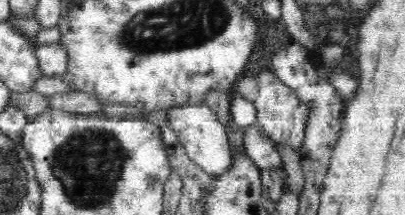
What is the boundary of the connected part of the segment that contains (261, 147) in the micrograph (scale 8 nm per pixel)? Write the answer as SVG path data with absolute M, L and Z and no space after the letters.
M257 124L243 128L246 155L262 170L278 170L283 168L283 161L275 149L275 144L262 134Z

